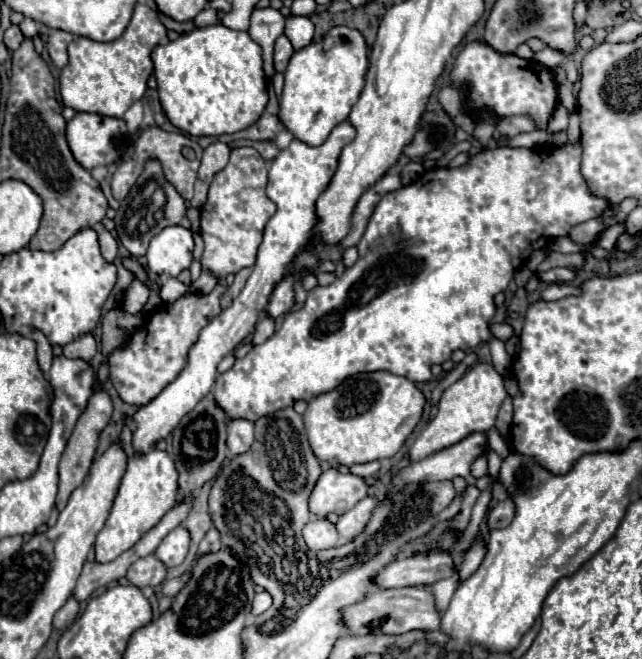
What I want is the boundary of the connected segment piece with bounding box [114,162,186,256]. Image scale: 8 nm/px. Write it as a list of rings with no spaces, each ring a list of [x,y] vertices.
[[[150,162],[144,170],[144,174],[138,178],[136,186],[132,188],[130,196],[126,198],[126,202],[122,202],[122,210],[116,214],[116,230],[118,236],[124,244],[124,248],[132,254],[132,256],[144,256],[146,254],[146,246],[150,242],[150,238],[160,232],[166,226],[174,226],[180,224],[182,216],[186,214],[186,204],[180,198],[180,194],[166,182],[160,164],[158,162]]]

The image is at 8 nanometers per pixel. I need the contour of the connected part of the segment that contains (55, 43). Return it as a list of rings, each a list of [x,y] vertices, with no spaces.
[[[50,30],[50,38],[48,38],[48,54],[54,62],[56,68],[64,68],[68,64],[68,44],[72,42],[72,34],[64,32],[64,30]]]

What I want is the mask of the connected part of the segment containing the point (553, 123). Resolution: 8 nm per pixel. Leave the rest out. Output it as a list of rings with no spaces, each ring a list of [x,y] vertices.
[[[558,104],[558,108],[554,110],[554,114],[552,114],[552,118],[550,118],[548,132],[556,134],[556,132],[562,132],[562,130],[566,130],[566,128],[568,128],[568,110],[566,110],[562,104]]]

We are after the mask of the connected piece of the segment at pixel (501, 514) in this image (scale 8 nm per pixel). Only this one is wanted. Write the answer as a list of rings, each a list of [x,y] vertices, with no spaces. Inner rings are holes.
[[[506,498],[502,502],[498,502],[490,512],[488,512],[488,526],[490,530],[496,530],[496,528],[504,528],[512,522],[514,518],[514,502],[512,498]]]

